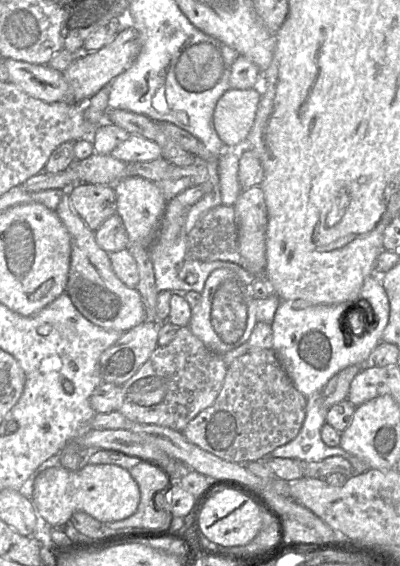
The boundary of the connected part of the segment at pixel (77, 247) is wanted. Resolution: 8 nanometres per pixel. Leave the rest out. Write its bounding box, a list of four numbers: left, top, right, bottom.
[55,190,146,333]

